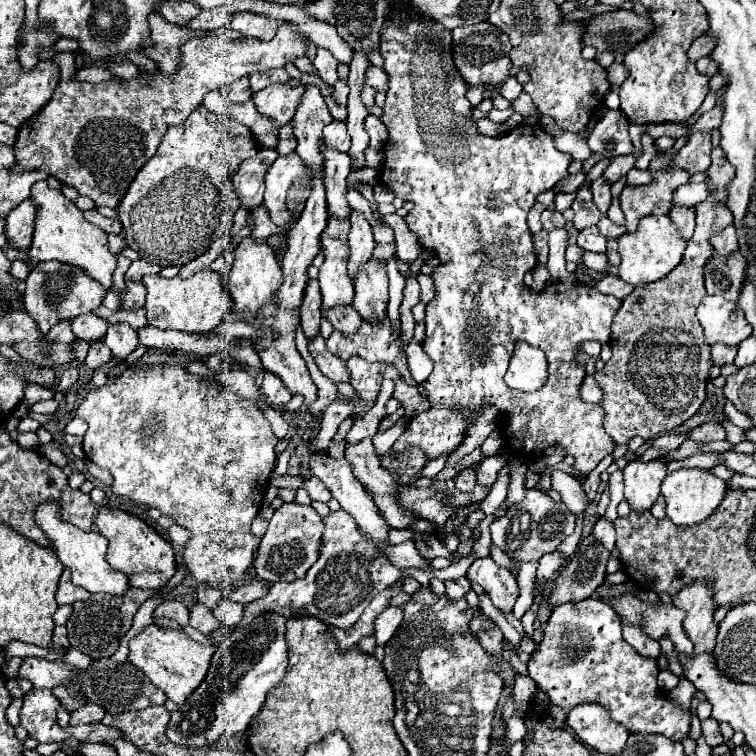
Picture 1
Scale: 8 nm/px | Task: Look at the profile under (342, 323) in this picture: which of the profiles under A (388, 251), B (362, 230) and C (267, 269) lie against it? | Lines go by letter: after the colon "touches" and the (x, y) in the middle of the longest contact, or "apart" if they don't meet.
A: apart
B: apart
C: apart

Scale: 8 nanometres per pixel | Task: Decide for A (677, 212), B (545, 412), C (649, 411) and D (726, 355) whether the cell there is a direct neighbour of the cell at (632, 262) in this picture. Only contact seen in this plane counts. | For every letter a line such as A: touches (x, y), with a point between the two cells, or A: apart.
A: touches (676, 228)
B: apart
C: touches (669, 272)
D: apart

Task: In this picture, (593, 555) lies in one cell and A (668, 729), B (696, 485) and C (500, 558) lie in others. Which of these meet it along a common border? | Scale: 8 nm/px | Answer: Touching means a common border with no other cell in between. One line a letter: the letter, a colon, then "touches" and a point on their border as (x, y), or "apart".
A: touches (574, 602)
B: apart
C: apart

